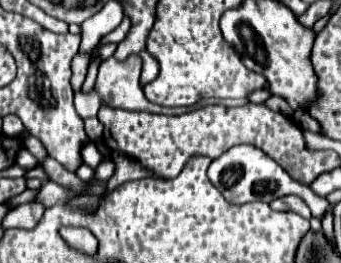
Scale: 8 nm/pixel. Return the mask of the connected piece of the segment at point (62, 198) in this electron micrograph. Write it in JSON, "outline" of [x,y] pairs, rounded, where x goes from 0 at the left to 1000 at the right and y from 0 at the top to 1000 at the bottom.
{"outline":[[[132,688],[109,741],[109,764],[126,764],[132,787],[150,787],[161,772],[191,772],[202,749],[208,749],[208,734],[196,719],[185,719],[179,703],[161,703],[150,688]]]}

